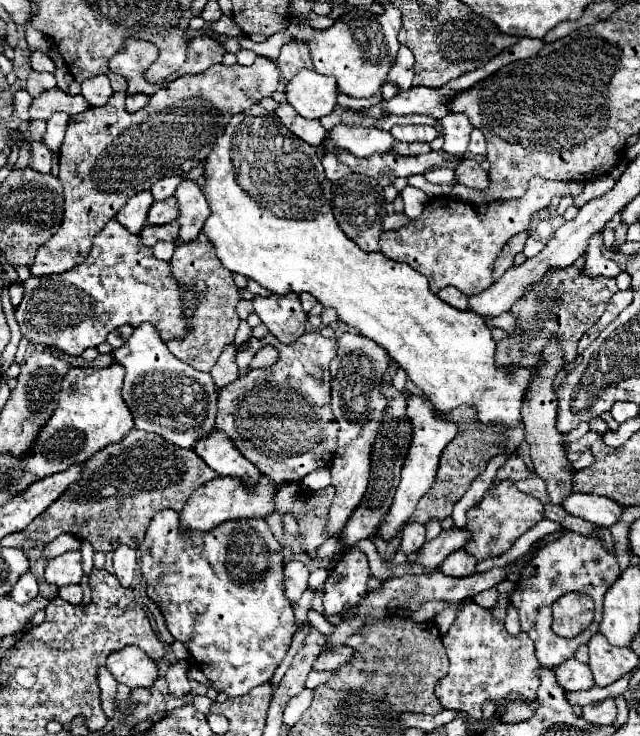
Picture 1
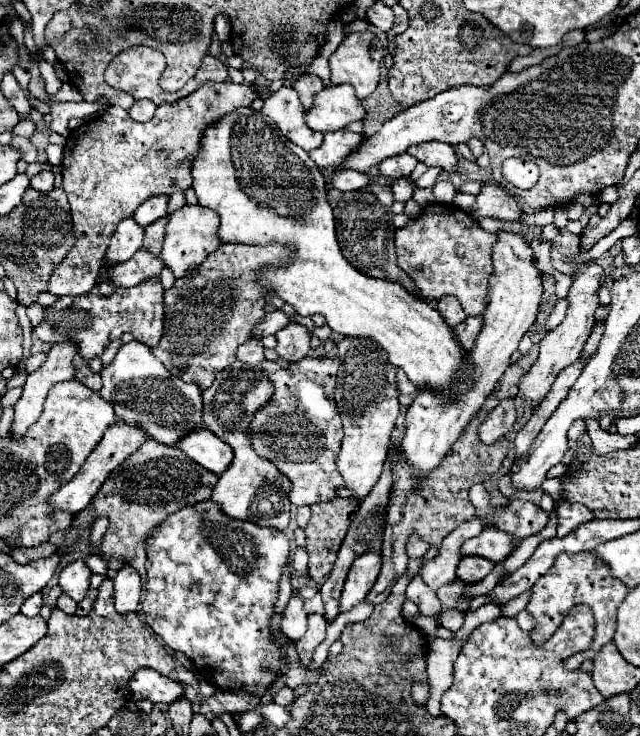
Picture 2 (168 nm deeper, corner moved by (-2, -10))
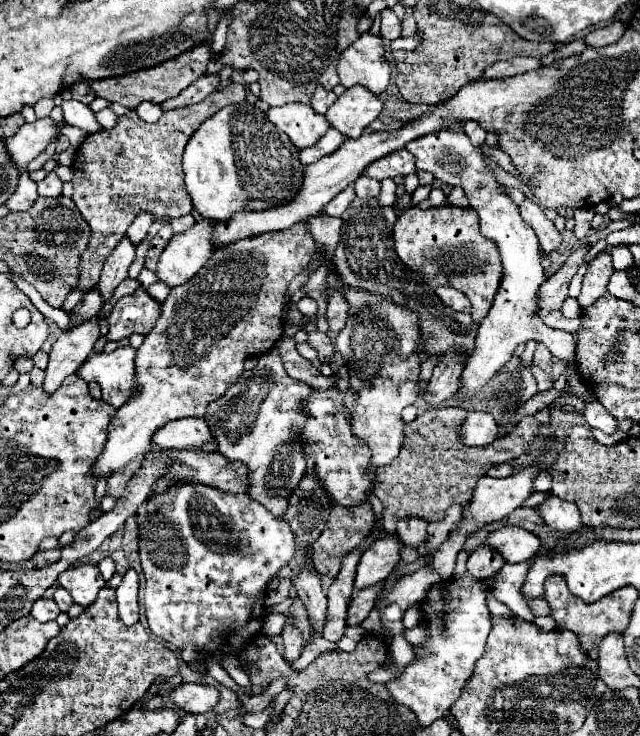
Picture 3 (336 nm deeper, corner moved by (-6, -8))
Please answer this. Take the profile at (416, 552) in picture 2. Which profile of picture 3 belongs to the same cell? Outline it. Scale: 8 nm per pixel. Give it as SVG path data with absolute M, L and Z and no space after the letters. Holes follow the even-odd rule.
M404 518L404 520L400 520L398 526L396 526L396 534L398 534L398 538L402 540L404 546L414 546L414 548L418 548L418 546L422 546L422 544L426 542L426 538L428 538L426 526L428 526L428 522L422 520L422 518Z

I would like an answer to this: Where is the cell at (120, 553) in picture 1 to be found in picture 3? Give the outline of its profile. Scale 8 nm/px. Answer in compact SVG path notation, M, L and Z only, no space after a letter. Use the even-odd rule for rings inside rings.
M128 570L124 574L122 584L116 588L116 596L118 596L118 616L122 618L122 622L126 626L134 626L140 618L138 614L138 572L136 570Z

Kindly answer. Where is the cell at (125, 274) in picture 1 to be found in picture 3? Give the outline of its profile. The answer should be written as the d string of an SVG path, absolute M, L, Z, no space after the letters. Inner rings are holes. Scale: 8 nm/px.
M136 290L134 292L134 296L124 296L124 298L120 298L116 304L114 304L114 308L112 308L112 312L108 314L108 340L122 340L122 338L128 338L128 336L132 336L134 332L138 332L138 334L148 334L150 332L150 328L154 326L154 322L158 320L158 316L160 316L160 304L156 302L156 300L152 300L150 296L148 296L148 292L146 290Z

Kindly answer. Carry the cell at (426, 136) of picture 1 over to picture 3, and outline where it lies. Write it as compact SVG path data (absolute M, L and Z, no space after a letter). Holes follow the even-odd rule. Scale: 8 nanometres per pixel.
M440 130L434 134L420 136L406 144L406 150L414 154L416 158L416 170L432 172L434 178L438 178L442 184L448 186L460 186L470 202L470 208L474 208L480 216L480 230L486 238L492 238L498 244L502 266L504 266L504 278L500 284L500 290L494 298L494 304L488 312L488 316L480 322L478 336L476 336L476 348L468 358L468 364L462 372L462 390L456 394L458 400L472 398L514 354L518 344L524 344L528 340L536 340L548 346L552 356L564 360L566 364L574 362L574 348L576 340L572 334L562 330L548 328L538 318L538 288L546 280L544 268L540 264L538 254L538 238L534 230L522 220L518 204L512 202L506 188L496 180L496 174L486 164L486 156L480 146L472 146L470 138L466 138L464 132L458 130Z

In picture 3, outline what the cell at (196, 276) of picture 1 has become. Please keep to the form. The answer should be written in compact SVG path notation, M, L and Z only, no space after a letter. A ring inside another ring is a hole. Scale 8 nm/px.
M308 218L274 234L262 234L258 238L244 238L228 246L218 248L212 258L202 266L202 270L190 278L186 284L172 288L166 302L162 304L160 318L154 328L146 334L144 344L136 350L134 368L138 392L128 398L128 402L116 410L108 426L108 442L102 456L94 466L96 478L104 478L130 464L134 458L144 456L150 450L152 434L162 428L162 424L186 418L204 416L210 402L218 400L244 372L244 360L250 354L264 354L282 338L284 324L282 312L286 306L286 290L296 274L300 274L312 254L316 252L316 242L308 230Z

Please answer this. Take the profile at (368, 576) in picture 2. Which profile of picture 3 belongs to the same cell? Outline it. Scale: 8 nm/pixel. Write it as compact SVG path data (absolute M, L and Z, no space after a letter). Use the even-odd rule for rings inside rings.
M396 534L380 536L374 544L370 544L362 552L354 586L360 590L386 580L400 562L400 550L402 550L402 542Z

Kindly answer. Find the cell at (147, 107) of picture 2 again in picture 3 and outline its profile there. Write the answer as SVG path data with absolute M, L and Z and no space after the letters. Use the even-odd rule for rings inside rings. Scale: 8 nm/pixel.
M142 102L142 104L136 108L136 114L138 114L144 122L158 122L158 120L160 120L160 114L162 114L162 108L160 108L160 104L154 104L154 102Z

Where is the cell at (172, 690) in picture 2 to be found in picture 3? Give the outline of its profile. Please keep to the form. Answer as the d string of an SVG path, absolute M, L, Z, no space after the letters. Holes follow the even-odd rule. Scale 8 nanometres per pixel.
M180 684L172 690L170 700L176 708L190 714L208 714L220 700L220 692L208 684Z

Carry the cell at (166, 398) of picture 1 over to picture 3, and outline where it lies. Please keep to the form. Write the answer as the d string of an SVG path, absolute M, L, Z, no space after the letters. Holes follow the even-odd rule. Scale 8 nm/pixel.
M132 346L116 348L110 354L92 352L76 372L84 382L98 382L102 398L120 408L134 394L134 356Z

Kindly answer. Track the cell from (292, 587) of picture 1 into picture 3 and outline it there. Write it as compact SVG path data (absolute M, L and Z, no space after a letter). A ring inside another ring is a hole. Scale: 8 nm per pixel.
M288 624L288 628L282 632L282 638L284 638L284 654L282 656L288 664L292 664L300 658L300 652L302 652L302 646L304 646L302 634L294 624Z

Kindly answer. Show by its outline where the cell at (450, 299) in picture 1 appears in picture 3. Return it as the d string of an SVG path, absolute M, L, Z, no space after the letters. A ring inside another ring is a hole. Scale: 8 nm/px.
M440 286L440 288L436 288L436 294L440 296L440 300L446 306L454 308L456 312L470 312L470 300L462 292L458 292L450 286Z

